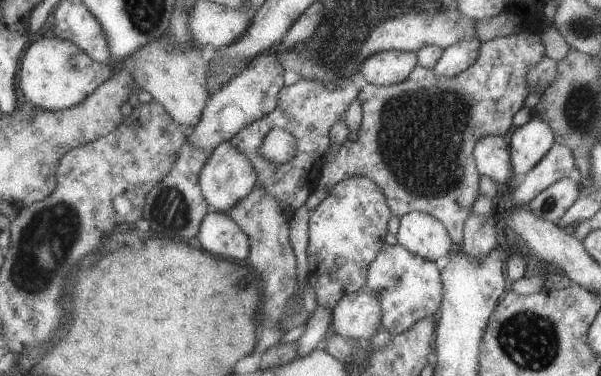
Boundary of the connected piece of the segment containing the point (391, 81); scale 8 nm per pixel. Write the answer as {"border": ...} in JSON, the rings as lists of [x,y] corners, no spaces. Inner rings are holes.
{"border":[[[380,51],[362,63],[361,74],[369,84],[388,87],[404,83],[419,65],[416,52]]]}

